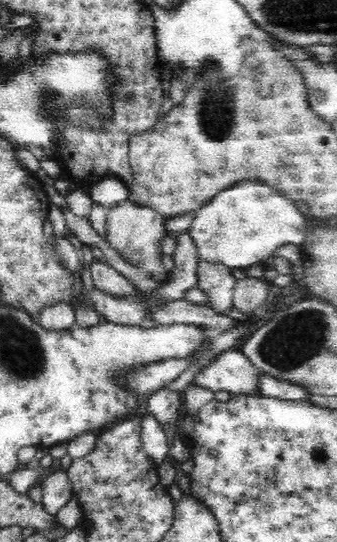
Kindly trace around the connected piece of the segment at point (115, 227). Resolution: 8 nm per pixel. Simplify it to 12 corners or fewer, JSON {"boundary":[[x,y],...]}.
{"boundary":[[125,199],[106,212],[107,237],[164,283],[166,216]]}

